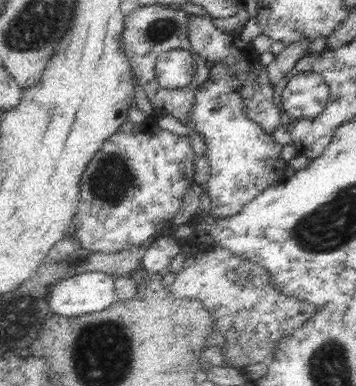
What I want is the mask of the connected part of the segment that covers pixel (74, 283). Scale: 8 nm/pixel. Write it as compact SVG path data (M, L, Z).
M85 272L52 285L49 306L61 316L84 316L101 312L118 300L115 280L109 274Z

